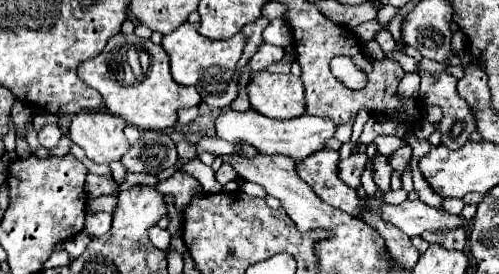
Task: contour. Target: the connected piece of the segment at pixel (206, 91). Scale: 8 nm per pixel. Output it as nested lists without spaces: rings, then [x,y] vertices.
[[[182,23],[172,33],[162,37],[162,47],[170,57],[170,69],[172,77],[180,85],[194,85],[204,87],[196,89],[204,103],[210,107],[230,107],[230,103],[236,99],[238,93],[238,77],[236,77],[236,63],[244,49],[244,35],[236,33],[234,37],[226,41],[212,41],[198,33],[196,23]]]

